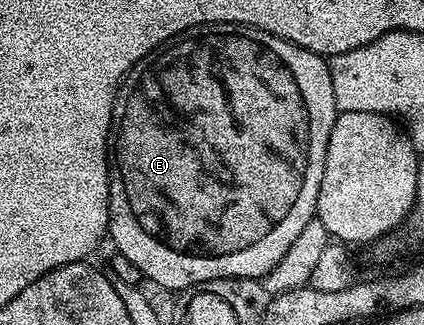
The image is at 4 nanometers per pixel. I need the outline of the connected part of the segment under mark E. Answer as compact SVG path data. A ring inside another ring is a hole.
M205 23L202 27L190 27L188 31L183 31L176 35L173 39L156 47L149 55L139 60L133 66L128 75L125 76L118 92L117 102L113 104L113 123L109 126L109 146L111 148L111 162L109 164L109 229L108 238L113 238L116 254L127 257L127 261L131 261L131 265L135 265L141 271L142 276L146 280L150 279L153 283L158 283L161 287L170 287L173 291L181 291L184 287L196 288L198 285L204 285L217 278L255 278L261 279L271 269L275 269L275 265L279 265L279 261L283 261L283 253L287 253L287 249L291 249L295 237L299 237L299 233L303 233L303 228L307 225L307 221L315 218L317 213L317 198L319 197L319 185L323 181L323 165L325 164L325 154L327 153L327 145L331 137L331 129L335 125L339 112L335 105L335 89L331 89L331 73L329 72L329 64L326 56L317 55L313 51L303 49L299 45L295 45L286 39L275 37L266 31L260 31L258 27L243 27L239 23Z

